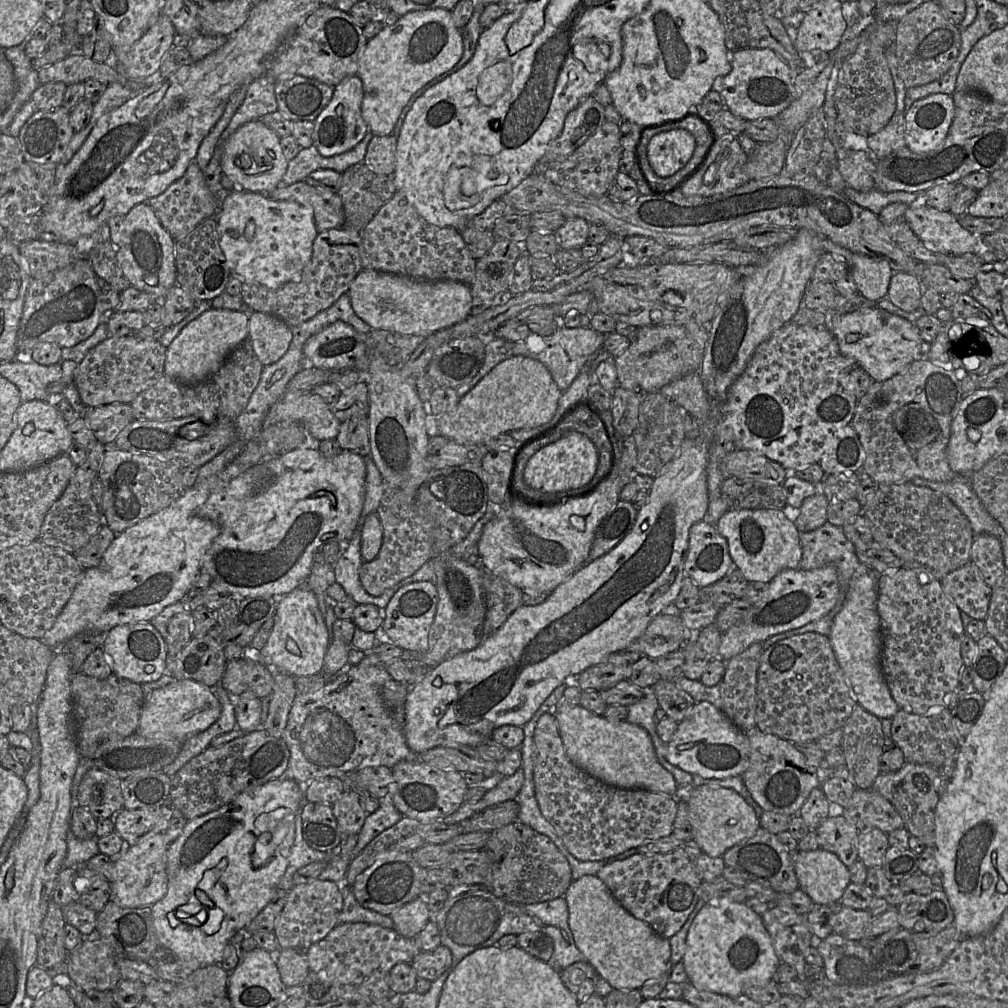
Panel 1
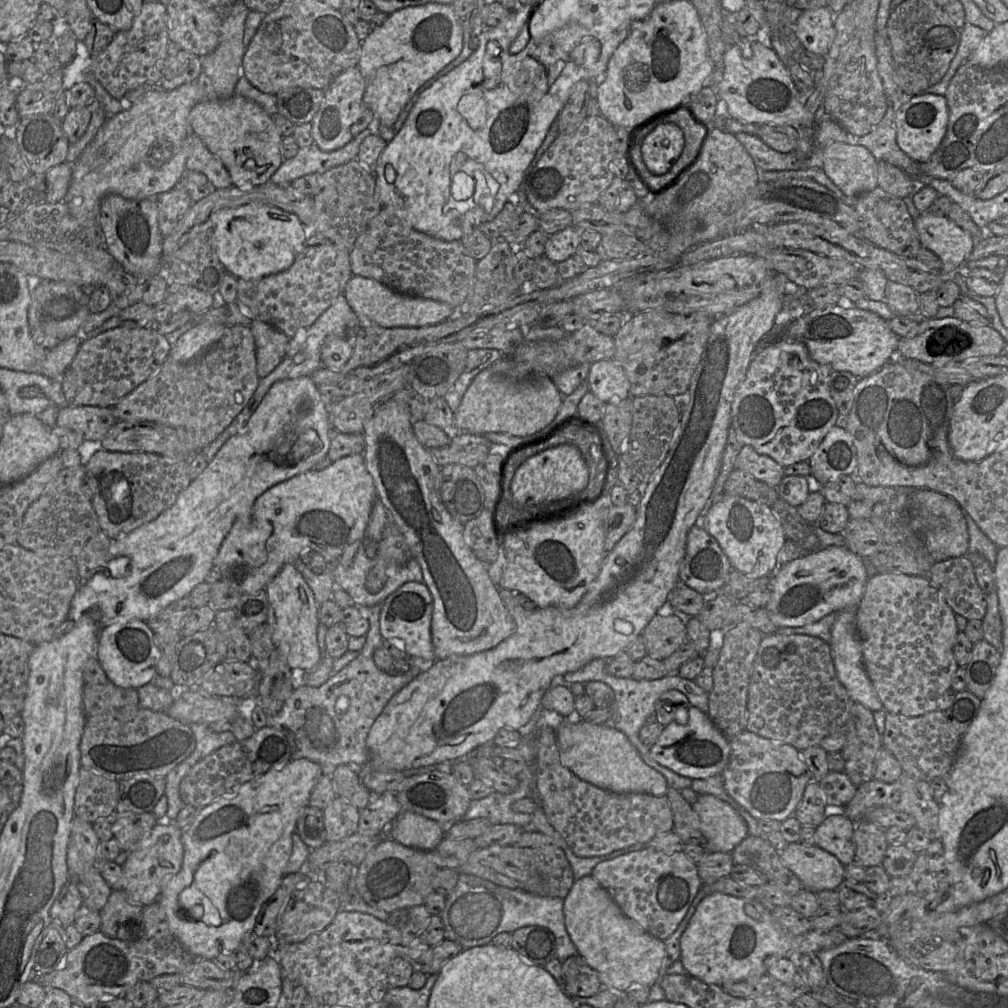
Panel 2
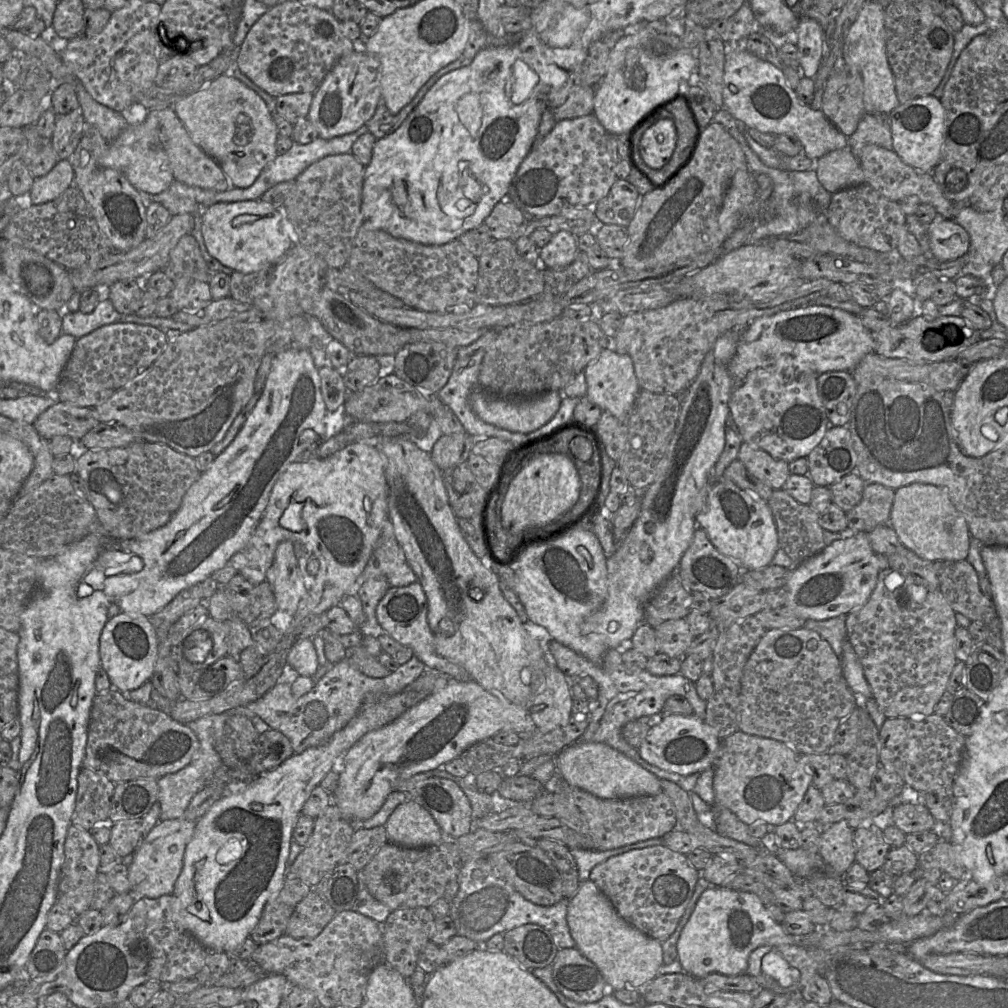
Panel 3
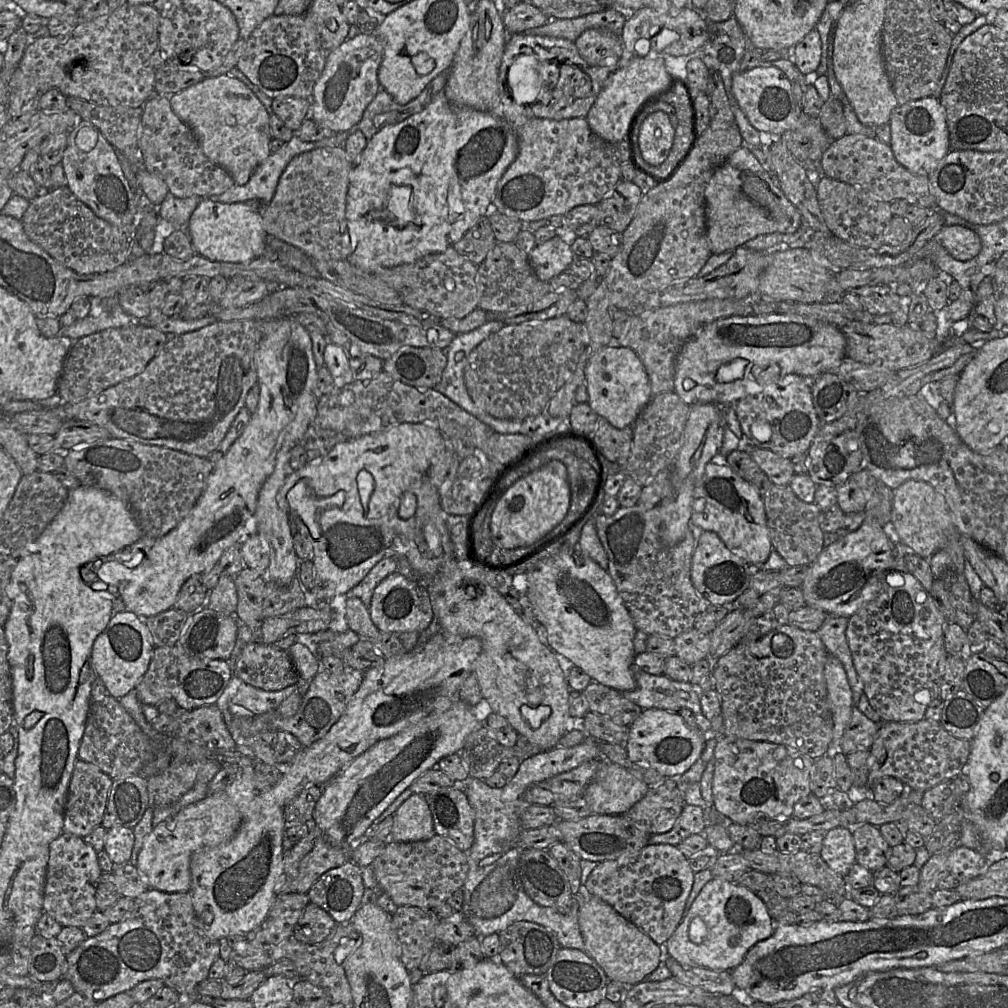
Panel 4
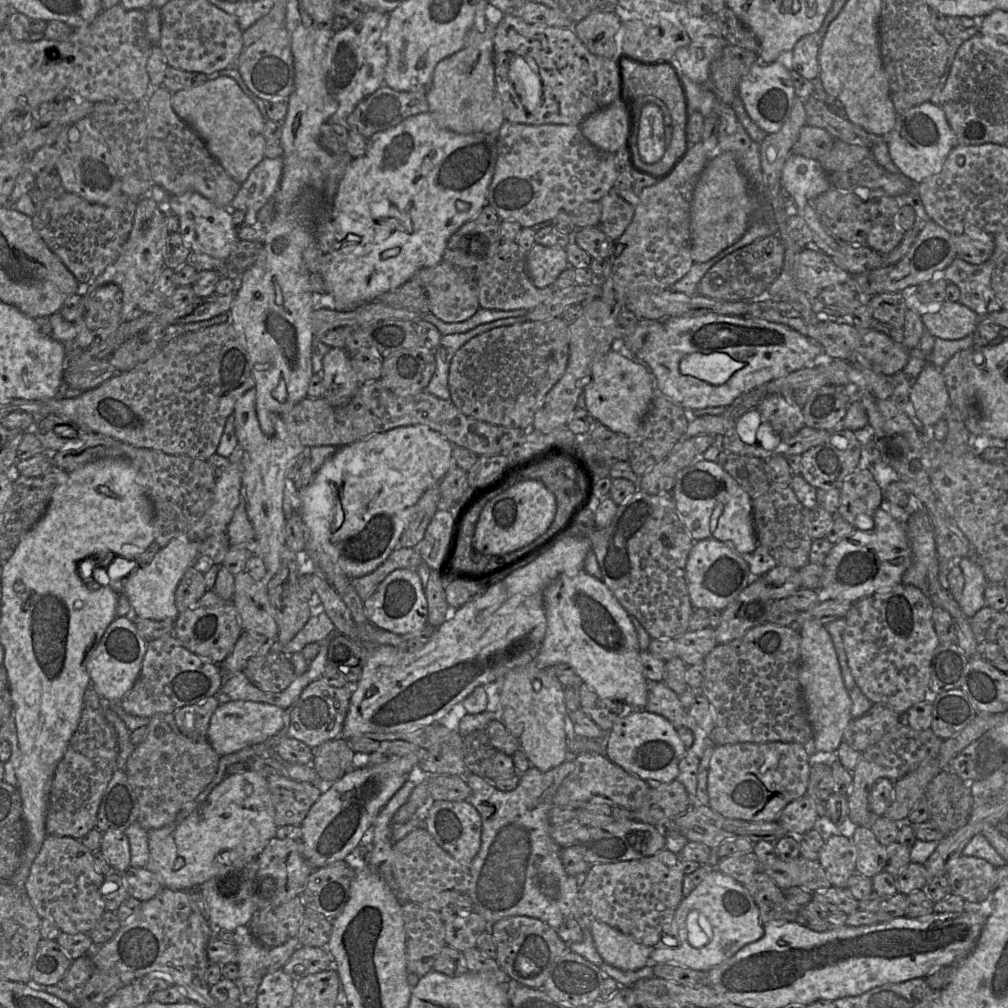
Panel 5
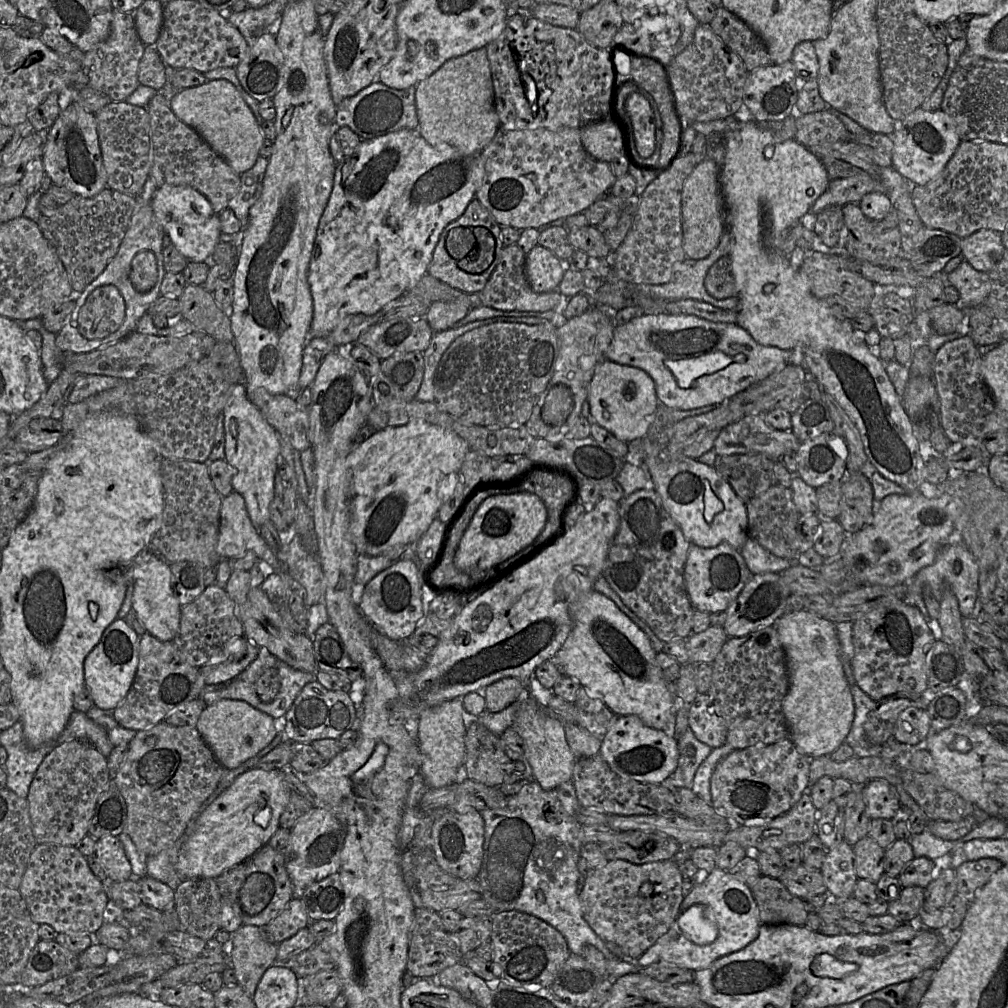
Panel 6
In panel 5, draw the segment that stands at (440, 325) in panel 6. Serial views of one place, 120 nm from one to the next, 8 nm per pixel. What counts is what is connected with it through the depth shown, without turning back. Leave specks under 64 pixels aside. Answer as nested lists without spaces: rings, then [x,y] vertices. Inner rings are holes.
[[[442,260],[435,266],[419,270],[412,279],[425,289],[429,300],[429,312],[443,322],[463,322],[472,317],[480,308],[477,280],[461,267]]]

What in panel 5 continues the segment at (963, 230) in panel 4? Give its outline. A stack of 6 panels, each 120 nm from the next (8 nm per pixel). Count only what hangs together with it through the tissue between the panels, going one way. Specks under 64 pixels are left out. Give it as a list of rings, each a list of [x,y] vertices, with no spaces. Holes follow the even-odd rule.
[[[964,232],[952,236],[956,258],[968,264],[982,264],[991,257],[994,251],[993,235],[984,232]]]

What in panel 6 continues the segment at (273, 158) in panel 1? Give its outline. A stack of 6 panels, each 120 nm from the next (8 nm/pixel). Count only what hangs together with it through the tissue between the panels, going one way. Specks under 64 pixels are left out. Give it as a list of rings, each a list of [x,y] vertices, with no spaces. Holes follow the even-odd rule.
[[[207,80],[200,86],[177,91],[170,100],[170,107],[176,117],[198,132],[236,174],[241,175],[255,165],[264,136],[253,112],[231,82]]]

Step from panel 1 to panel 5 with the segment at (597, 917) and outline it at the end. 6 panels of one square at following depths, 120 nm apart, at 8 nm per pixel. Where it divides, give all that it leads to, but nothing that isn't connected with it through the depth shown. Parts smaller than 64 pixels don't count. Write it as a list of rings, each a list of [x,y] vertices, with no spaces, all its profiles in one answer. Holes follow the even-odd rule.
[[[590,920],[590,932],[597,952],[604,962],[623,971],[647,966],[654,948],[636,942],[616,928],[599,920]]]

